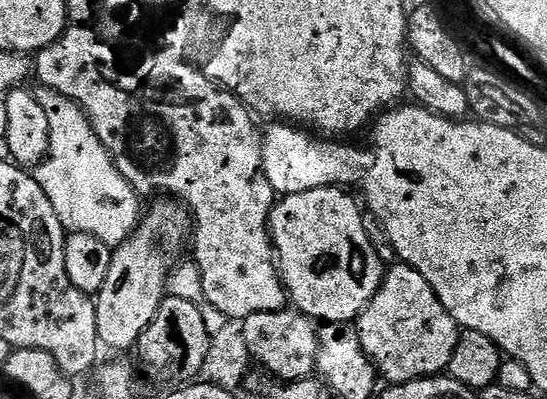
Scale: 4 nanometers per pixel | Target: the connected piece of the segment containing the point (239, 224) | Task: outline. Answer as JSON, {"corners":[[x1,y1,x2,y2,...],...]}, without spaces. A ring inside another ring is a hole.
{"corners":[[102,21,90,25,74,25,65,29,62,36,50,47,35,54,34,77,41,81,39,84,43,88,52,89,58,95,66,95,66,99,78,105,80,110,88,116,88,122,94,127,98,139,102,139,106,151,112,157,112,162,125,179,136,188,141,198,152,199,164,194,169,198,179,199,187,206,191,220,194,222,194,245,196,241,194,260,202,271,204,297,210,299,210,303,214,303,214,307,218,307,218,311,222,311,222,315,226,315,229,322,242,323,250,315,258,315,262,311,282,311,289,304,288,293,284,289,284,280,280,277,276,264,276,251,272,248,272,234,268,231,268,220,272,209,276,206,278,194,274,191,274,187,270,187,270,179,266,177,264,170,264,139,261,126,256,126,257,118,253,116,248,106,243,105,229,89,223,89,219,83,202,75,202,71,189,65,184,58,173,53,172,50,157,47,153,53,148,53,147,43,139,41,134,34,128,33,127,24,124,26,116,21]]}

